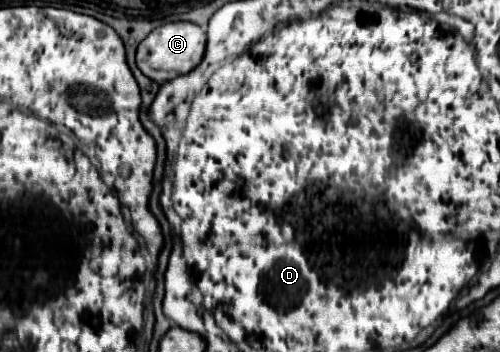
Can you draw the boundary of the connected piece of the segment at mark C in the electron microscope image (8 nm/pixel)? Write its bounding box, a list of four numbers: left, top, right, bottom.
[137,22,205,84]

